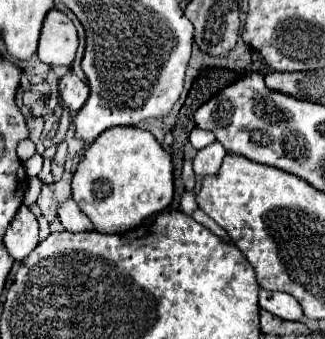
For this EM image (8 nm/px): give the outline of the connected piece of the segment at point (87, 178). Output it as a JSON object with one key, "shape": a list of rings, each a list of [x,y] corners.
{"shape":[[[114,127],[86,149],[72,179],[72,199],[92,219],[96,231],[122,233],[138,227],[146,217],[164,211],[172,203],[172,181],[172,157],[150,131]]]}

